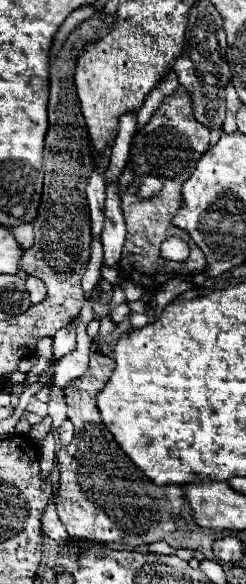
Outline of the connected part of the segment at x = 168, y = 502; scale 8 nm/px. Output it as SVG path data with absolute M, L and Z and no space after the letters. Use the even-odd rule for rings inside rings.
M90 354L86 374L72 380L66 388L68 420L74 424L74 438L68 446L60 448L60 498L58 516L74 540L88 540L96 544L122 544L130 548L146 546L164 540L174 548L200 550L206 558L212 556L212 542L222 538L216 530L200 528L190 508L184 502L180 486L156 486L142 470L120 450L112 434L102 424L96 406L96 394L112 376L114 360L106 354Z

